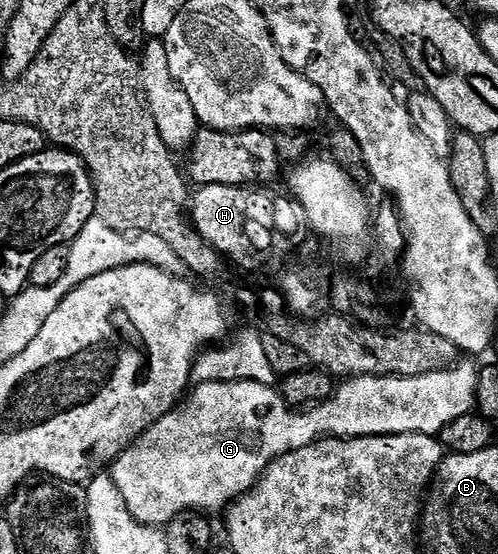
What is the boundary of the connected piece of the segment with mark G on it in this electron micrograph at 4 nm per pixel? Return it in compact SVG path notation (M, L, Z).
M462 359L449 369L432 371L428 375L351 377L343 380L327 401L298 408L290 406L274 385L255 381L204 383L197 386L180 407L164 414L114 460L112 476L128 511L132 511L141 525L166 527L186 510L222 511L233 505L243 493L249 493L268 466L279 457L300 447L308 447L323 437L387 437L405 433L423 433L432 437L441 434L452 419L460 419L460 415L475 408L479 366L470 361L473 360Z

